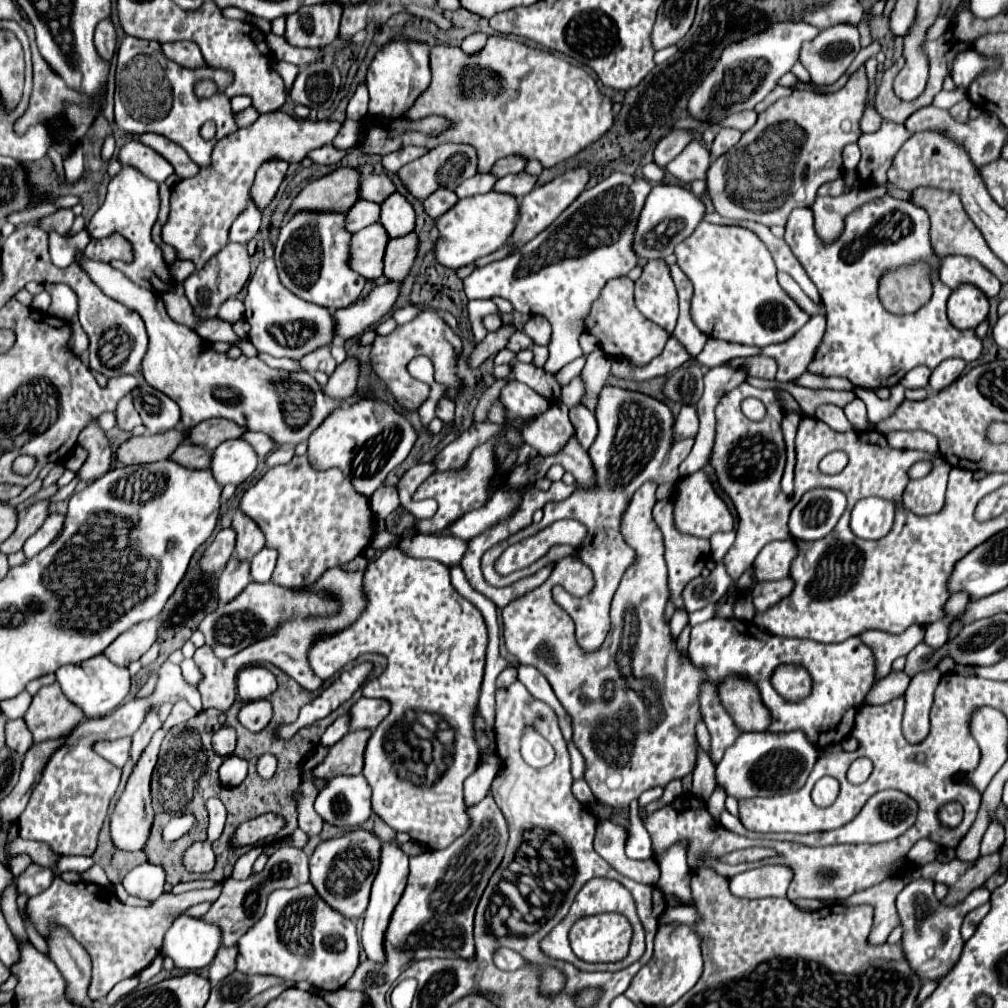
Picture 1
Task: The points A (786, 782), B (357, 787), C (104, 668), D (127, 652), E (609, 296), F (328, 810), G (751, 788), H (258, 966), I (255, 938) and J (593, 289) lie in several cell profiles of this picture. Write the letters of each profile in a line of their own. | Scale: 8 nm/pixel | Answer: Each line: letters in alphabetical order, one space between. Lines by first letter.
A G
B F
C
D
E
H I
J

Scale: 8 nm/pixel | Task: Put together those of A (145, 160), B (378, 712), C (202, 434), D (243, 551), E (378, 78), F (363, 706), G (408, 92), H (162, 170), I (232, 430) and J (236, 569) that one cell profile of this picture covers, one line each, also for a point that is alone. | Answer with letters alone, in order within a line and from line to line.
A H
B F
C I
D
E G
J

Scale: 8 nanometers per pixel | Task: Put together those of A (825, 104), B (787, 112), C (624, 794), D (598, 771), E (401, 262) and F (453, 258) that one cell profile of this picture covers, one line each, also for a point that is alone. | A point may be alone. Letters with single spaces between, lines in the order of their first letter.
A B
C D
E
F

